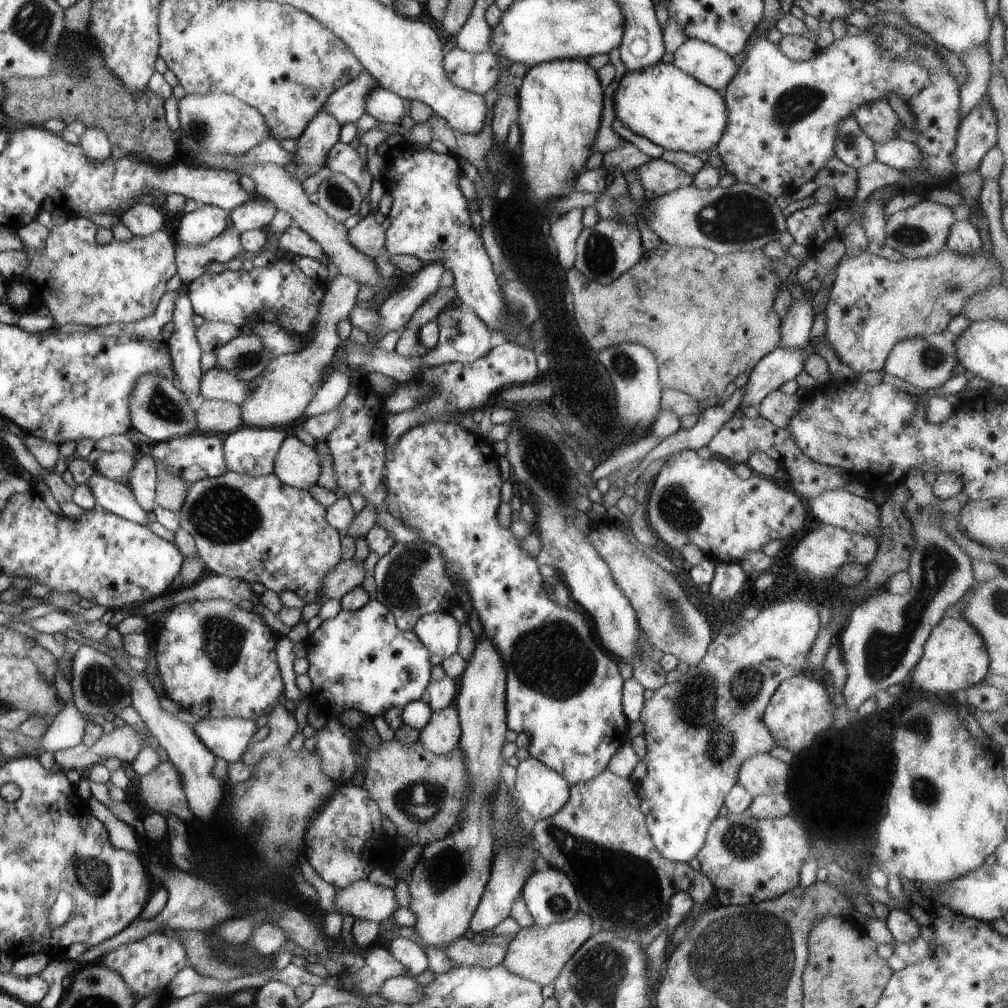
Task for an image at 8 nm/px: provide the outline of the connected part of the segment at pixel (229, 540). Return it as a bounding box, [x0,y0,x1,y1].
[178,471,342,603]

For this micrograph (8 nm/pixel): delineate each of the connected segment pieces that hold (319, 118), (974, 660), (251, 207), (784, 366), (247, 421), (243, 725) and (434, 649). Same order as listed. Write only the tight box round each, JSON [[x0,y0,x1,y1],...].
[[284,112,342,182],[911,616,991,696],[230,197,276,234],[742,348,811,407],[240,275,361,429],[194,717,260,763],[412,612,460,659]]

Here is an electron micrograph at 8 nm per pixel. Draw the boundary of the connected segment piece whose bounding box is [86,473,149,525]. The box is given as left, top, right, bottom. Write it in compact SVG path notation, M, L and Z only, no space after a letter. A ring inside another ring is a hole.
M95 473L86 484L95 494L95 504L98 508L123 517L124 520L140 525L149 524L148 514L140 507L138 498L127 483L110 480Z

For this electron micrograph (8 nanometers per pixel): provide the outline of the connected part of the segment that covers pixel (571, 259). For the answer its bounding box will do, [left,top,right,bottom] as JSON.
[551,208,584,271]

